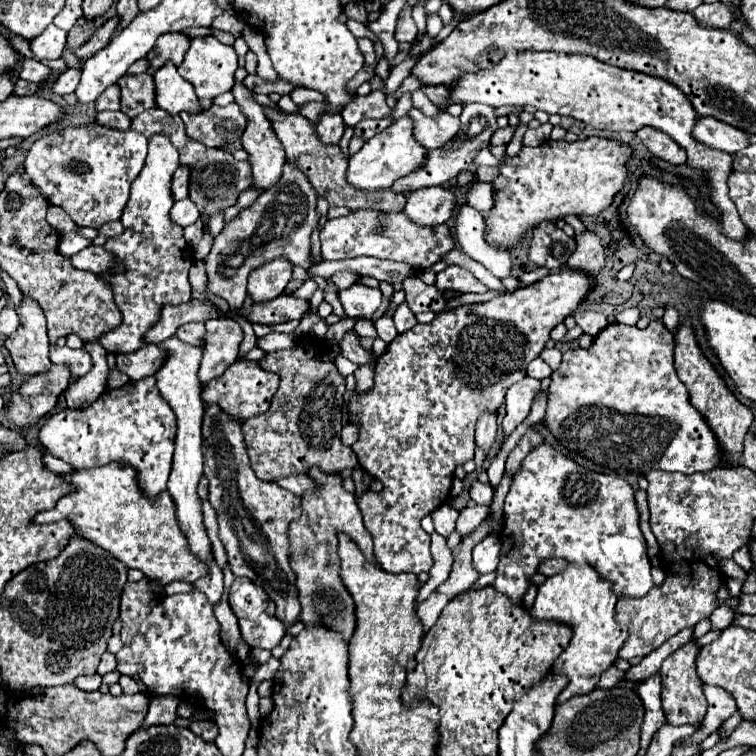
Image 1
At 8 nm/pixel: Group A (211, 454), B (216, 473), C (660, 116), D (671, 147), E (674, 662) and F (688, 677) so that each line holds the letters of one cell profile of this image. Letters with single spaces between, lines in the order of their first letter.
A B
C
D
E F

